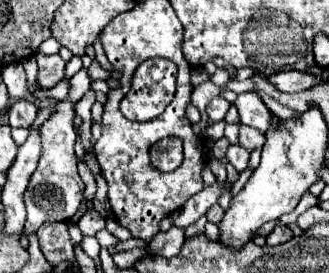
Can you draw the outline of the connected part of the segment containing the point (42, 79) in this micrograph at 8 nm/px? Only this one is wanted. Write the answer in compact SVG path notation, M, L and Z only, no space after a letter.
M36 53L36 61L38 61L38 83L42 89L54 87L64 77L66 63L58 53L56 55Z

